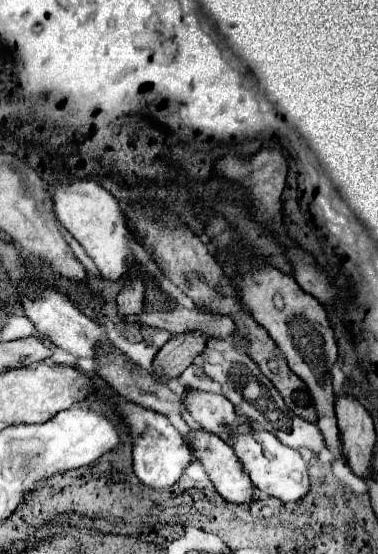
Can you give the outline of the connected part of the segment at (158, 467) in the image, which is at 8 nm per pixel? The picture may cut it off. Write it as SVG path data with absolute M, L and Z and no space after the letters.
M119 396L107 398L107 406L113 408L113 412L121 418L121 422L127 426L131 444L133 444L133 468L135 476L149 488L171 488L183 474L183 468L193 460L191 446L181 436L181 432L159 412L147 410L133 402L121 402Z

